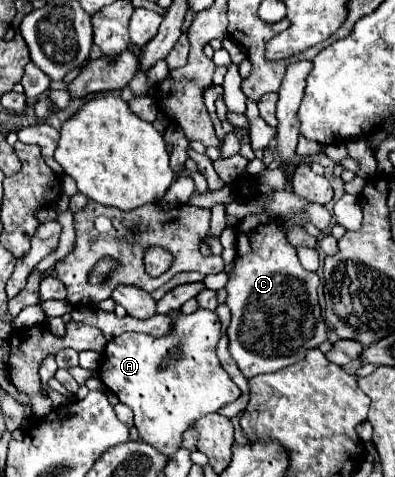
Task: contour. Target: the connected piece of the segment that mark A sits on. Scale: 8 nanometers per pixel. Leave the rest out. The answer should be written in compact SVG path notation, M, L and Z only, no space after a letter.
M197 309L195 313L171 311L171 331L163 337L153 337L147 333L123 333L107 343L103 351L103 363L99 367L103 383L135 413L135 427L139 429L141 441L153 445L163 455L173 457L179 449L181 435L195 423L199 417L219 411L225 405L233 403L241 391L231 381L229 373L223 369L217 357L217 343L221 339L221 321L215 311Z

